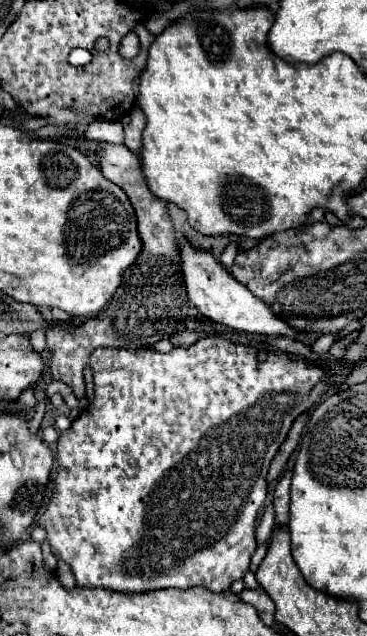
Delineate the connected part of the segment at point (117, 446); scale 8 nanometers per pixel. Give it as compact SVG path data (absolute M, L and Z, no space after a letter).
M205 337L187 349L175 347L171 353L159 353L151 349L131 353L127 349L99 347L91 353L89 365L93 369L95 401L71 423L67 431L59 435L57 441L59 467L53 483L53 495L39 517L39 525L47 531L47 541L53 549L53 555L57 559L63 559L71 567L79 587L113 589L119 593L147 593L157 589L191 589L191 587L205 587L213 593L227 591L233 581L243 579L243 575L249 571L251 555L257 549L255 525L257 525L257 513L267 495L269 463L275 457L281 443L285 441L291 423L305 409L311 409L315 403L319 403L321 395L327 391L323 369L307 365L305 361L299 361L291 355L275 355L275 353L267 355L267 359L257 365L255 349L221 337Z

